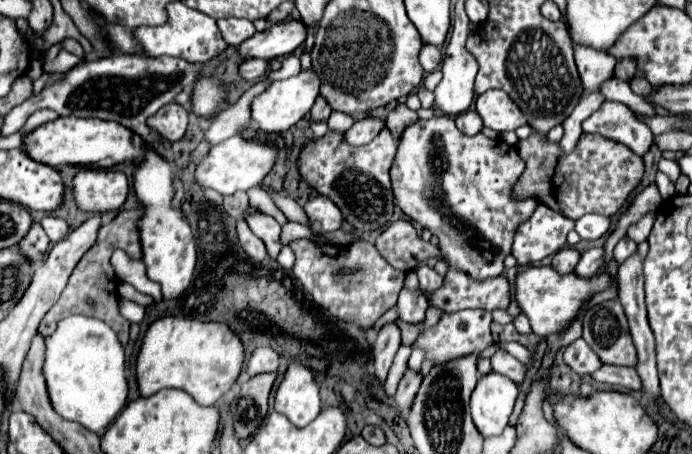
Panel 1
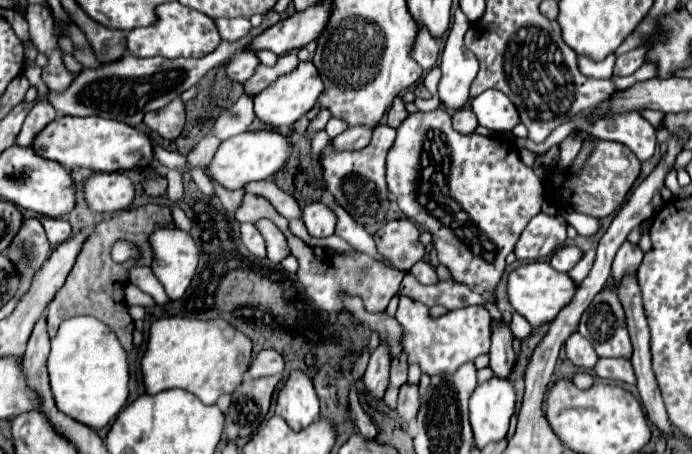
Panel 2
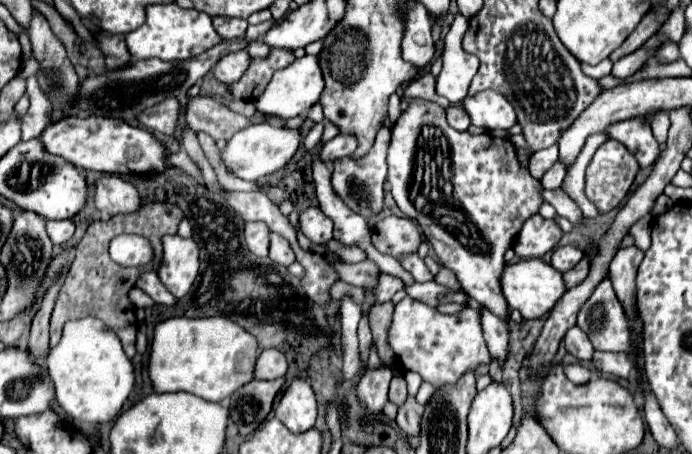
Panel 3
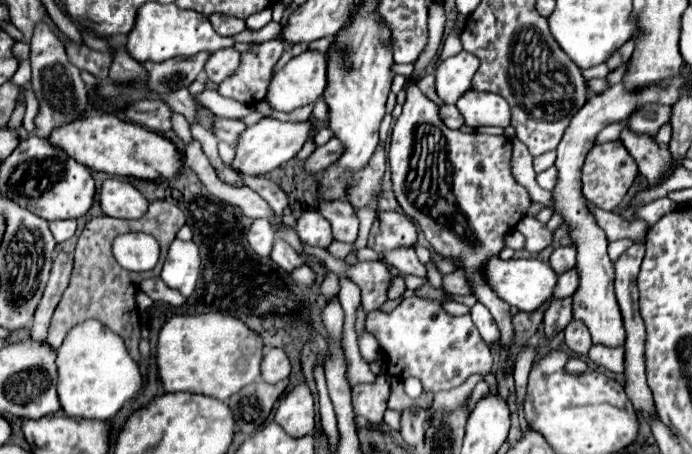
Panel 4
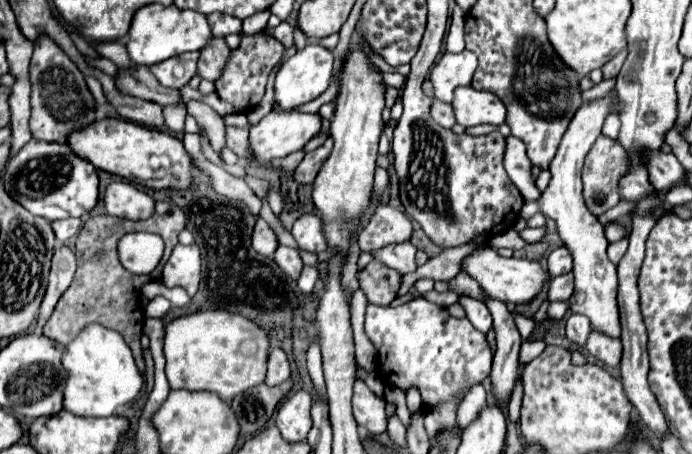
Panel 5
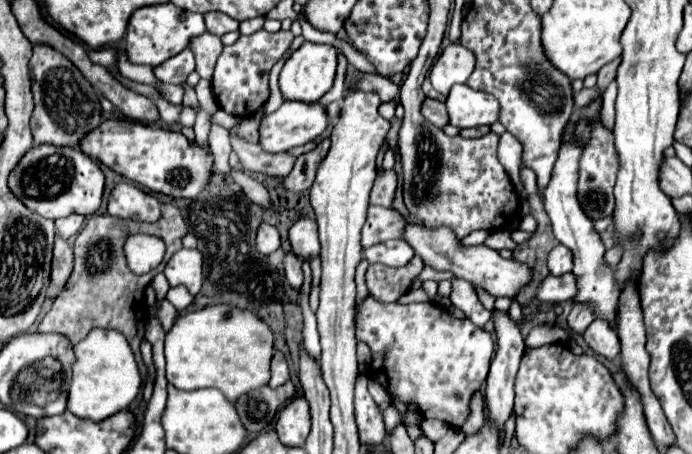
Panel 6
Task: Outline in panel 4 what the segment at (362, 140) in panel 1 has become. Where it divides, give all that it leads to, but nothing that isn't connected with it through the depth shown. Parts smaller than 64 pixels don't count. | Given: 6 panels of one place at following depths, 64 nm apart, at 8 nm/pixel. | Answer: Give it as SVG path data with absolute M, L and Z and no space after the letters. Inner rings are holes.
M330 138L324 146L318 146L314 150L314 154L306 160L306 172L310 172L310 174L322 172L336 160L336 156L340 156L340 152L344 152L344 146L340 144L340 140Z

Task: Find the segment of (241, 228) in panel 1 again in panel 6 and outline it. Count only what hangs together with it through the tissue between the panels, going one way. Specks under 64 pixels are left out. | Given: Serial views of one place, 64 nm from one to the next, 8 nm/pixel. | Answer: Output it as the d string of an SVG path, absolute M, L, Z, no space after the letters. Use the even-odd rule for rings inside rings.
M262 222L258 228L258 236L256 236L256 250L260 250L262 254L272 254L280 248L280 234L274 226Z

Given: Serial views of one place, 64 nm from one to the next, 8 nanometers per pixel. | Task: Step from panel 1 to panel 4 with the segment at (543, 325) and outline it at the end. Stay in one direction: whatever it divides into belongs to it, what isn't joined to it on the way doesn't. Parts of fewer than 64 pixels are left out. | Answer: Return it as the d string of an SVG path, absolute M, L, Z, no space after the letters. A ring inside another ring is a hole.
M492 258L488 260L486 268L484 268L486 280L490 282L492 290L506 300L510 306L522 310L522 312L536 312L540 306L548 304L552 300L552 292L556 288L556 280L558 274L550 268L550 264L540 262L536 258L530 260L500 260L500 258Z

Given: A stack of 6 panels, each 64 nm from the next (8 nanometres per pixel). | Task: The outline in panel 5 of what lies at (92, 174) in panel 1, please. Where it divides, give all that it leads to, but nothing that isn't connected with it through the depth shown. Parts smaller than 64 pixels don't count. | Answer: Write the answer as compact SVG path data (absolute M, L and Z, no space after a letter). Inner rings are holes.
M112 182L104 192L104 208L110 216L146 220L148 216L152 216L154 200L130 182Z

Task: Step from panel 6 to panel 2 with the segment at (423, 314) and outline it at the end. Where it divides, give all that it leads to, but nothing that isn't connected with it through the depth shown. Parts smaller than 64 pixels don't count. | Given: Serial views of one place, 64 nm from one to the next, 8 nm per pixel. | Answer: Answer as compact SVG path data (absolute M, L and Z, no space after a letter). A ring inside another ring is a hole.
M402 296L396 312L396 320L404 328L402 346L408 352L408 362L418 362L426 374L452 374L464 362L472 362L476 356L486 354L490 348L490 324L492 318L484 306L470 306L452 310L440 318L428 316L428 306Z

